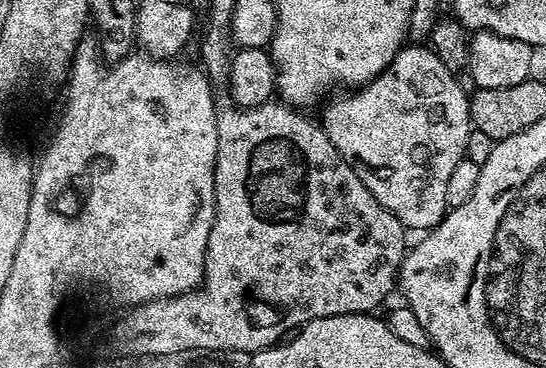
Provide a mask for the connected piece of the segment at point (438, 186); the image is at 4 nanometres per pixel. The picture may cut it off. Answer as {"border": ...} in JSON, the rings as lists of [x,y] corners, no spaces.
{"border":[[[404,46],[399,49],[393,62],[377,78],[356,87],[348,96],[326,101],[327,109],[321,115],[323,129],[329,142],[351,165],[365,182],[369,194],[385,206],[408,230],[437,227],[449,209],[445,202],[445,190],[457,162],[467,155],[467,143],[472,130],[471,101],[469,92],[459,84],[459,77],[451,72],[427,46]]]}

